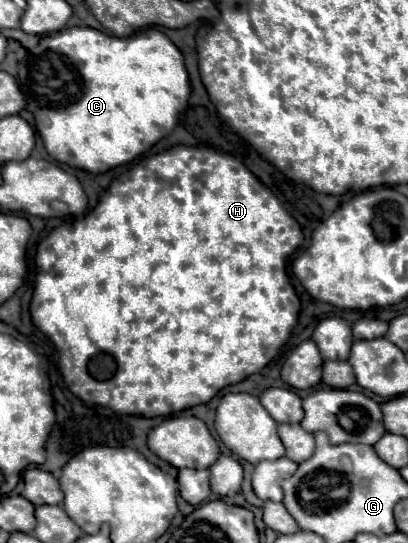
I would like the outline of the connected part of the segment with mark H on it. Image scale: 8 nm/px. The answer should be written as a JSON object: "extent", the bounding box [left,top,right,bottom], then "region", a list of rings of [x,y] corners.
{"extent":[30,146,302,416],"region":[[[174,146],[144,158],[126,174],[116,178],[98,208],[74,226],[54,228],[40,244],[36,254],[36,288],[30,304],[30,316],[58,350],[58,366],[64,384],[72,394],[88,404],[106,406],[118,414],[130,416],[168,416],[198,404],[210,402],[224,386],[242,382],[246,376],[260,372],[286,344],[300,310],[300,302],[290,284],[288,263],[296,248],[302,244],[300,224],[284,210],[278,197],[264,186],[248,168],[230,154],[207,147]]]}

